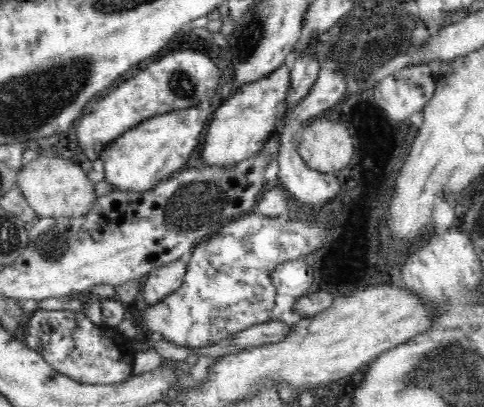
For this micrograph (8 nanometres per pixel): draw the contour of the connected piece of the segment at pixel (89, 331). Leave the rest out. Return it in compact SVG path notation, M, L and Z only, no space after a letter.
M37 310L28 315L18 335L20 340L38 352L54 370L90 385L116 385L132 376L134 350L117 329L94 325L85 314L72 310Z

